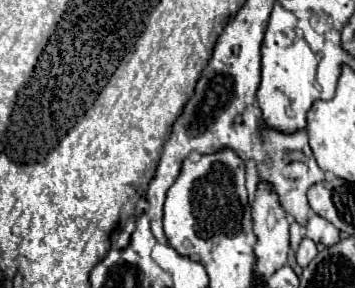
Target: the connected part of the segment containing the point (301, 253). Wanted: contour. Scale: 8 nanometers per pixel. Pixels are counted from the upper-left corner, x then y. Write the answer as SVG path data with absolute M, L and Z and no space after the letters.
M303 237L297 249L297 263L301 267L307 267L315 255L317 255L317 245L309 237Z

